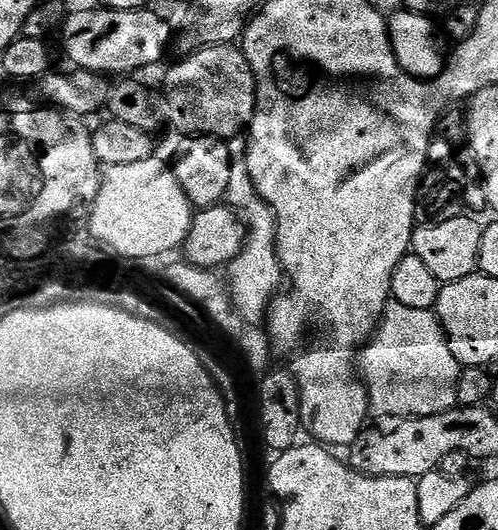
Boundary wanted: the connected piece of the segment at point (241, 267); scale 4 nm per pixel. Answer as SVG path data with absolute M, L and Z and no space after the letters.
M246 137L230 139L227 147L231 163L229 164L229 188L225 202L231 209L239 213L239 219L247 225L247 238L243 242L241 252L237 252L234 260L225 267L225 281L228 290L231 291L231 302L240 318L248 323L262 323L267 317L272 298L276 297L277 291L280 289L278 286L284 285L285 282L285 275L275 248L277 234L275 211L269 208L269 204L265 204L265 200L261 200L261 196L249 176Z

